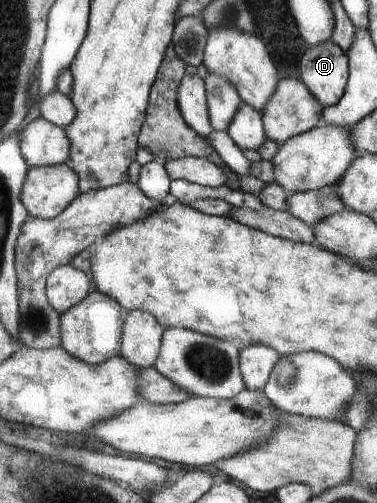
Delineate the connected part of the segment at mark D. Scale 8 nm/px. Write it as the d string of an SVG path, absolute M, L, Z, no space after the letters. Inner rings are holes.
M333 41L311 46L301 57L301 79L324 108L340 102L348 78L348 53Z

